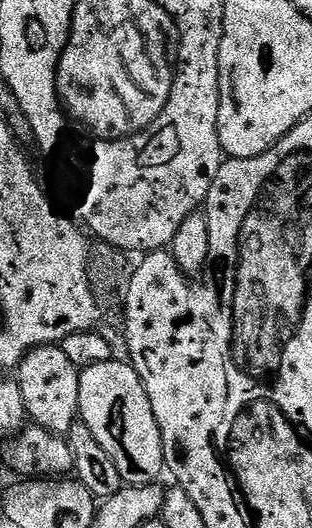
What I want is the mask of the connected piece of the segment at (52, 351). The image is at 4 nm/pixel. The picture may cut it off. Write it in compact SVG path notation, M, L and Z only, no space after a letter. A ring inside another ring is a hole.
M61 347L33 348L17 365L18 388L22 391L22 404L31 416L33 427L53 434L69 433L79 419L78 374L79 369L63 354Z

